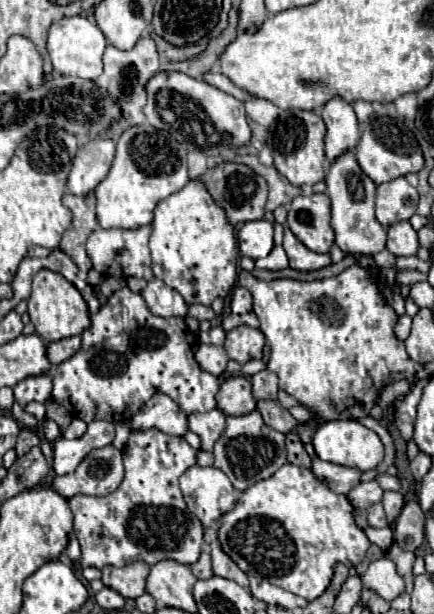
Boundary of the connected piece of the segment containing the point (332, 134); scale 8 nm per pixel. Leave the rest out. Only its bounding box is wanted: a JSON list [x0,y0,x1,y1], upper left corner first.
[322,96,360,162]

